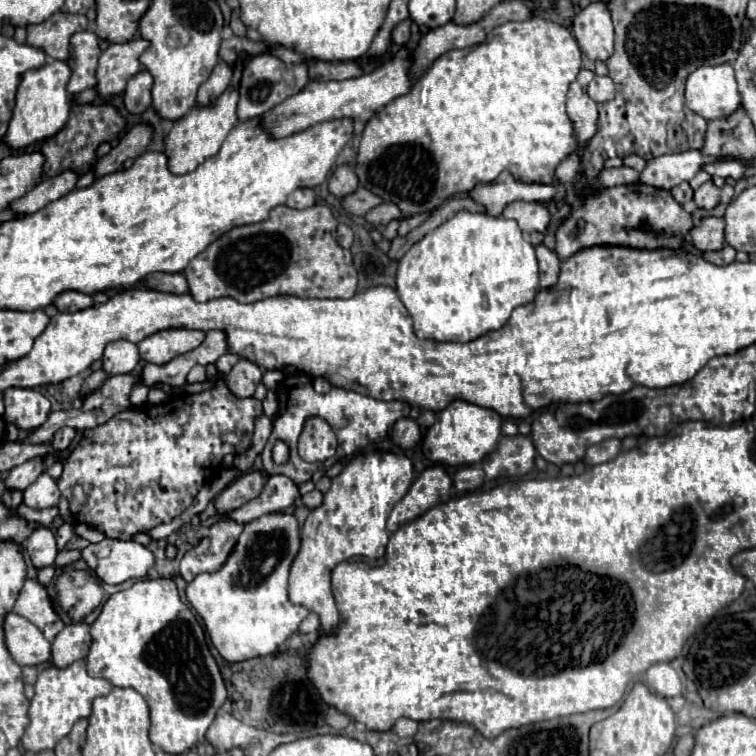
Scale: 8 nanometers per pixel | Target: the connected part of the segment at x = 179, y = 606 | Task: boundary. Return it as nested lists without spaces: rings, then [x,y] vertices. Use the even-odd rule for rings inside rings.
[[[172,579],[138,581],[130,589],[114,593],[102,607],[98,619],[92,623],[92,647],[86,657],[88,675],[108,679],[116,687],[136,689],[150,707],[150,741],[170,755],[182,755],[204,741],[216,711],[226,701],[226,687],[218,665],[208,649],[204,631],[186,603],[180,601],[176,583]]]

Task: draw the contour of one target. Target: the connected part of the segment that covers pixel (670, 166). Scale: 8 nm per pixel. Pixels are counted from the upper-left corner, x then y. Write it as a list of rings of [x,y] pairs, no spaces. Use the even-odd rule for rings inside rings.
[[[700,149],[662,155],[648,161],[646,169],[640,173],[640,181],[656,189],[672,189],[682,181],[690,181],[704,165],[732,161],[732,159],[734,159],[732,155],[720,155],[720,157],[704,155]]]

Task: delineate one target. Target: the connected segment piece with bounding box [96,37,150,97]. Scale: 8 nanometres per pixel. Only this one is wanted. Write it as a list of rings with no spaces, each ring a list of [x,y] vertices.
[[[142,37],[130,39],[128,43],[112,43],[108,45],[106,51],[100,55],[98,63],[98,93],[100,97],[110,97],[118,95],[124,91],[126,81],[140,71],[140,61],[138,57],[150,43]]]

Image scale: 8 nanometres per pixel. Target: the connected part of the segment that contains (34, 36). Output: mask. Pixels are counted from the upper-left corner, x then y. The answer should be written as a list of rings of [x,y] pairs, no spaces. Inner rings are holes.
[[[64,11],[54,13],[38,25],[28,25],[28,45],[44,49],[52,59],[68,59],[68,43],[72,33],[88,27],[86,15],[70,15]]]

